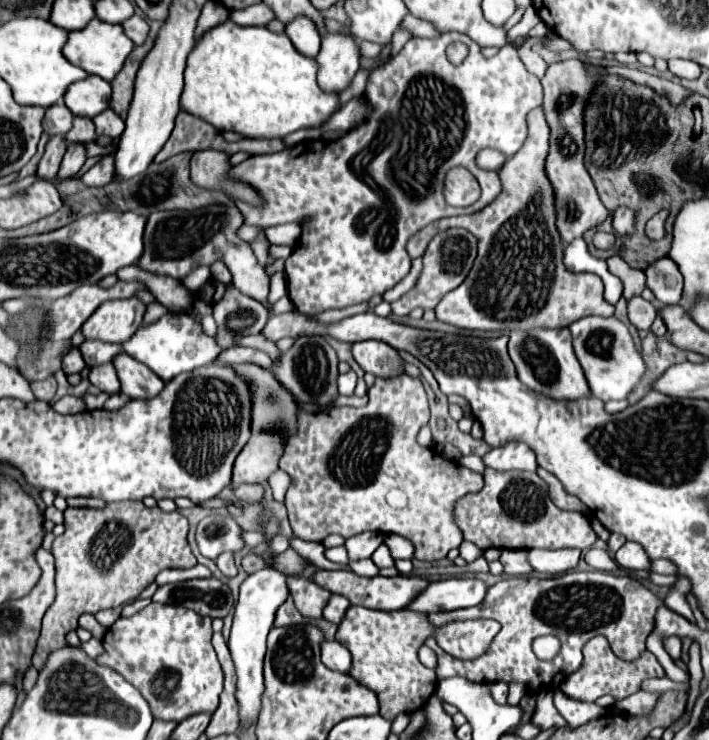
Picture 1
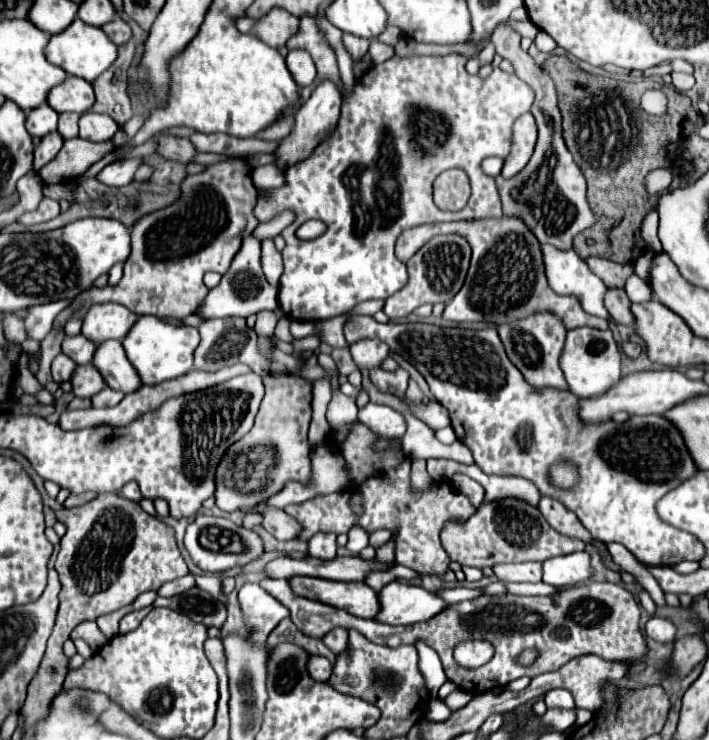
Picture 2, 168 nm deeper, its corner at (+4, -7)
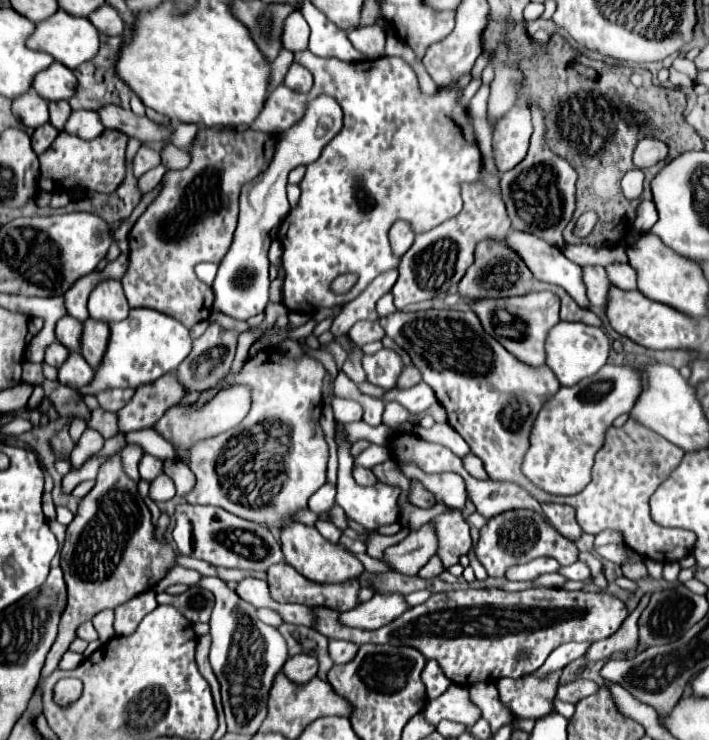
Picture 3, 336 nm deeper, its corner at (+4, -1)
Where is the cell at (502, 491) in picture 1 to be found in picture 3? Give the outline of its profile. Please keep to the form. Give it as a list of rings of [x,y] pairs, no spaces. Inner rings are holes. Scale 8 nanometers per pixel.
[[[518,509],[496,515],[480,529],[480,541],[476,545],[476,557],[484,565],[490,577],[504,577],[506,571],[514,565],[528,563],[536,557],[554,557],[560,565],[572,565],[576,561],[578,549],[576,545],[562,537],[554,527],[550,527],[538,513]]]

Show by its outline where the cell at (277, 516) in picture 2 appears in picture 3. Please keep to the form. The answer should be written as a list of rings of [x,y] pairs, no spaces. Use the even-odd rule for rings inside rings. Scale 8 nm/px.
[[[298,521],[286,525],[286,529],[282,529],[280,533],[280,543],[282,543],[282,553],[286,557],[286,563],[314,583],[344,583],[364,573],[364,565],[352,551],[348,551],[340,543],[332,543],[324,539],[314,525],[304,525]]]

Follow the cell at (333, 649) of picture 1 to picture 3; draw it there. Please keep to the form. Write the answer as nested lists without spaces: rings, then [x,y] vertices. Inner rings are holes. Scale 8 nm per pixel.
[[[294,655],[284,663],[282,673],[292,683],[308,683],[316,677],[316,659],[310,659],[310,655]]]

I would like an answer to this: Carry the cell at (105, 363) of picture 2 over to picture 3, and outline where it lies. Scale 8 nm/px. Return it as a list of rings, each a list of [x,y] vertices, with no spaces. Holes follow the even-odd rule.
[[[88,317],[82,323],[82,337],[80,337],[80,355],[90,363],[90,367],[98,367],[102,355],[106,351],[106,337],[110,335],[108,325],[104,321]]]

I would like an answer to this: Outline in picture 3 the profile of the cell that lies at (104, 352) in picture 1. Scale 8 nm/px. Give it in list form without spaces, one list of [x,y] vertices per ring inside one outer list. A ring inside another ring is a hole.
[[[64,315],[56,323],[56,341],[60,341],[68,351],[78,351],[78,339],[82,333],[82,323],[70,315]]]

